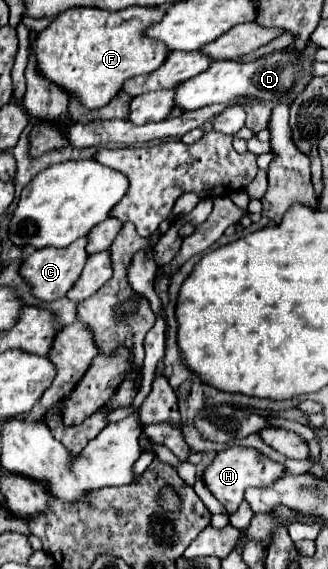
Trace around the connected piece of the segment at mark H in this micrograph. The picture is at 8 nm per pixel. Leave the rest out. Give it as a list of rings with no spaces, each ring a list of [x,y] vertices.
[[[231,446],[227,450],[221,450],[213,462],[203,470],[203,482],[207,486],[207,490],[225,506],[225,510],[229,514],[233,514],[237,510],[237,506],[243,502],[243,494],[247,488],[257,486],[257,488],[265,488],[269,484],[273,484],[281,474],[283,474],[283,466],[269,460],[265,454],[257,452],[255,448],[243,448],[243,446]]]

